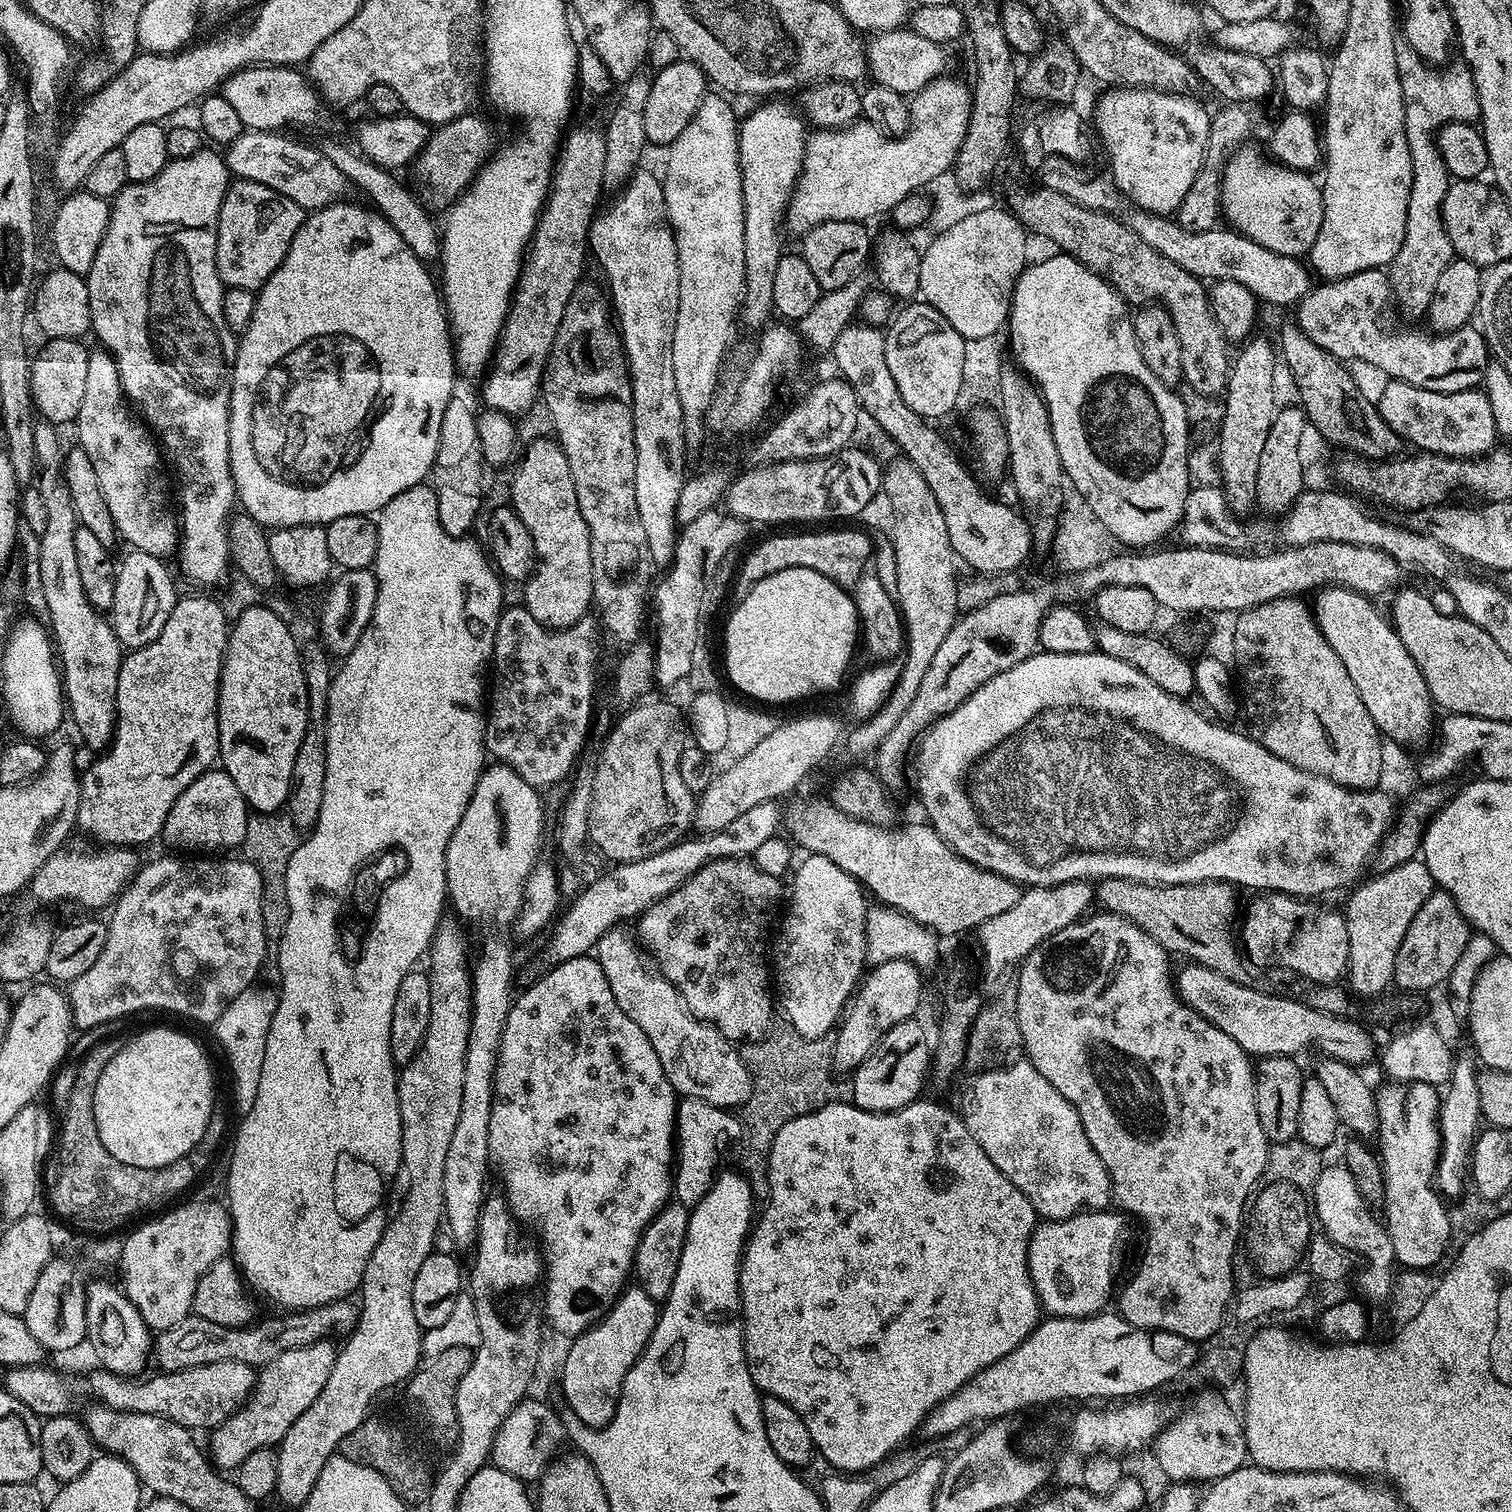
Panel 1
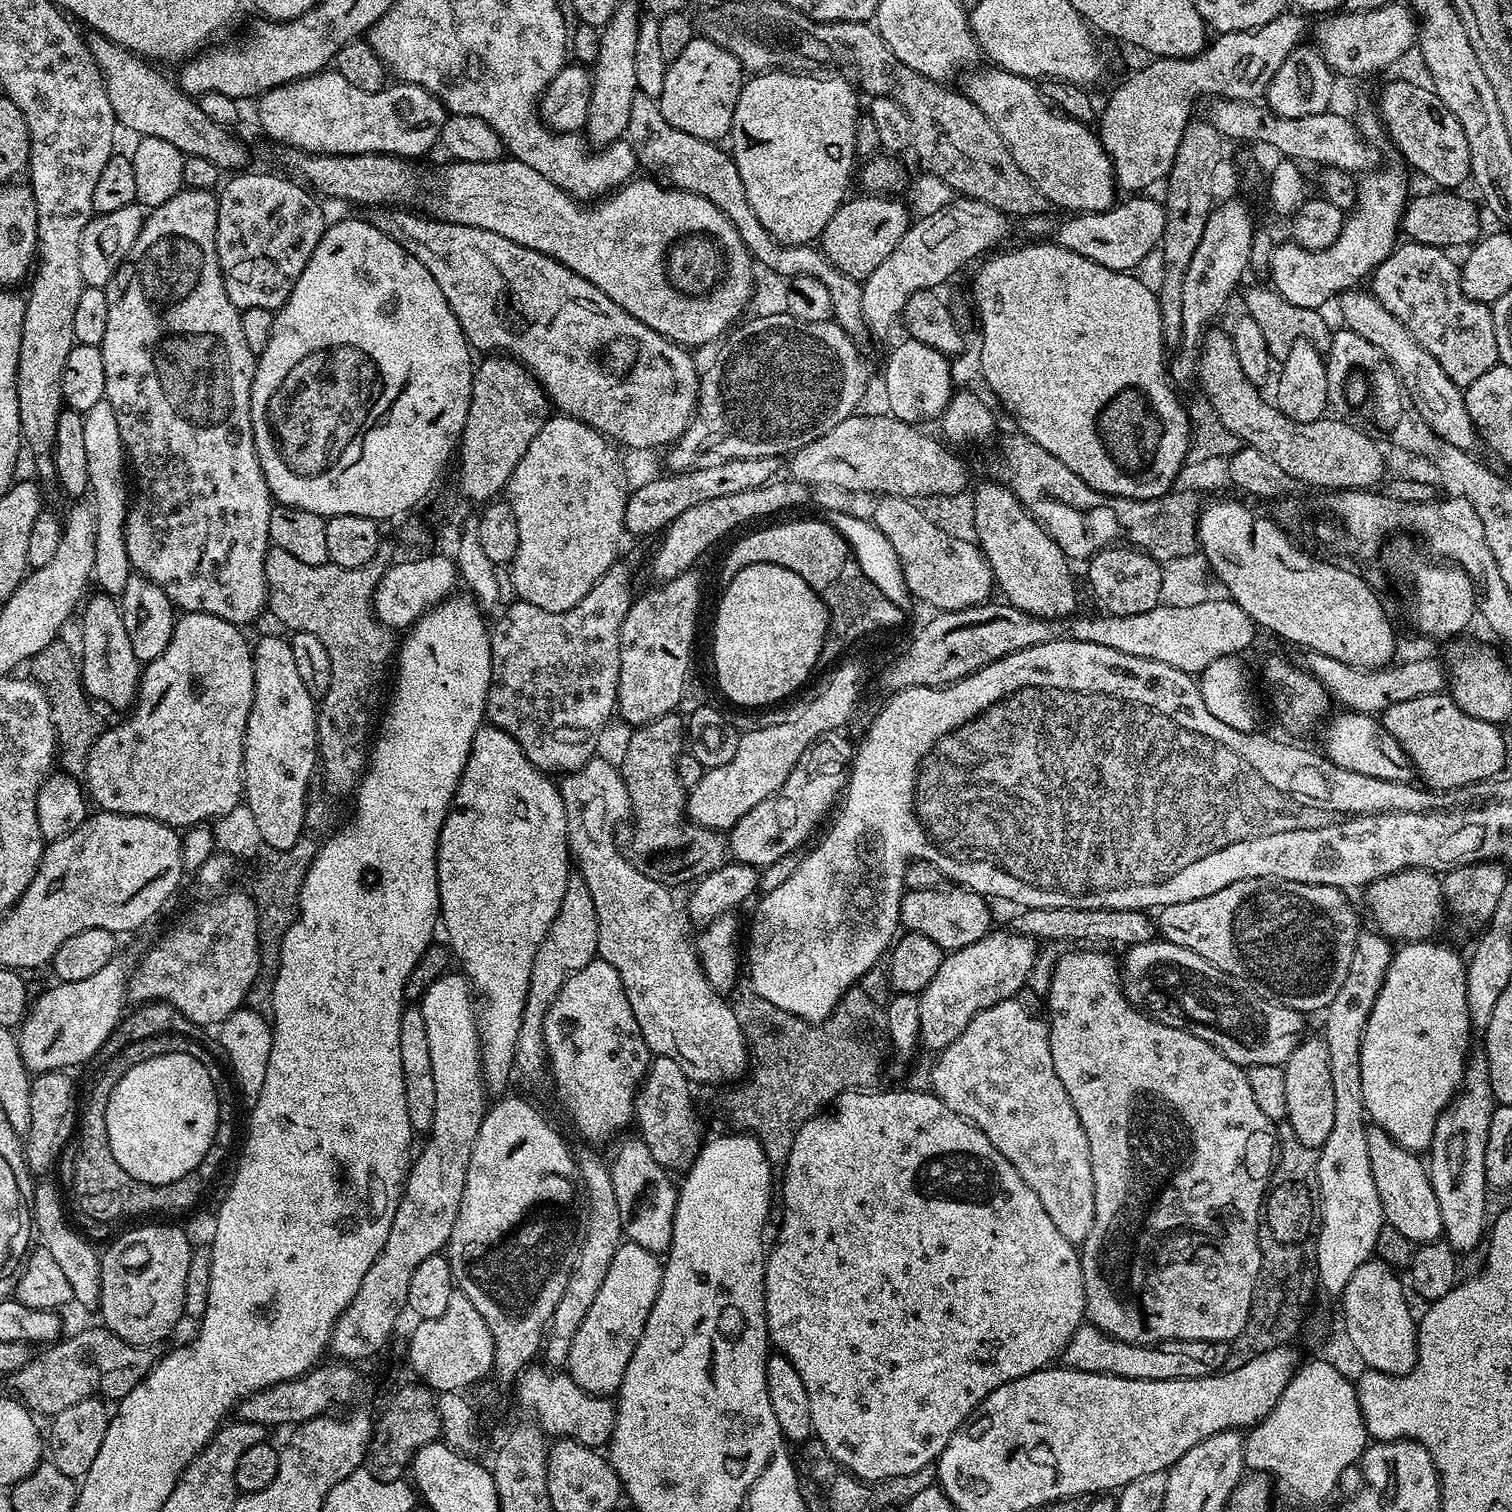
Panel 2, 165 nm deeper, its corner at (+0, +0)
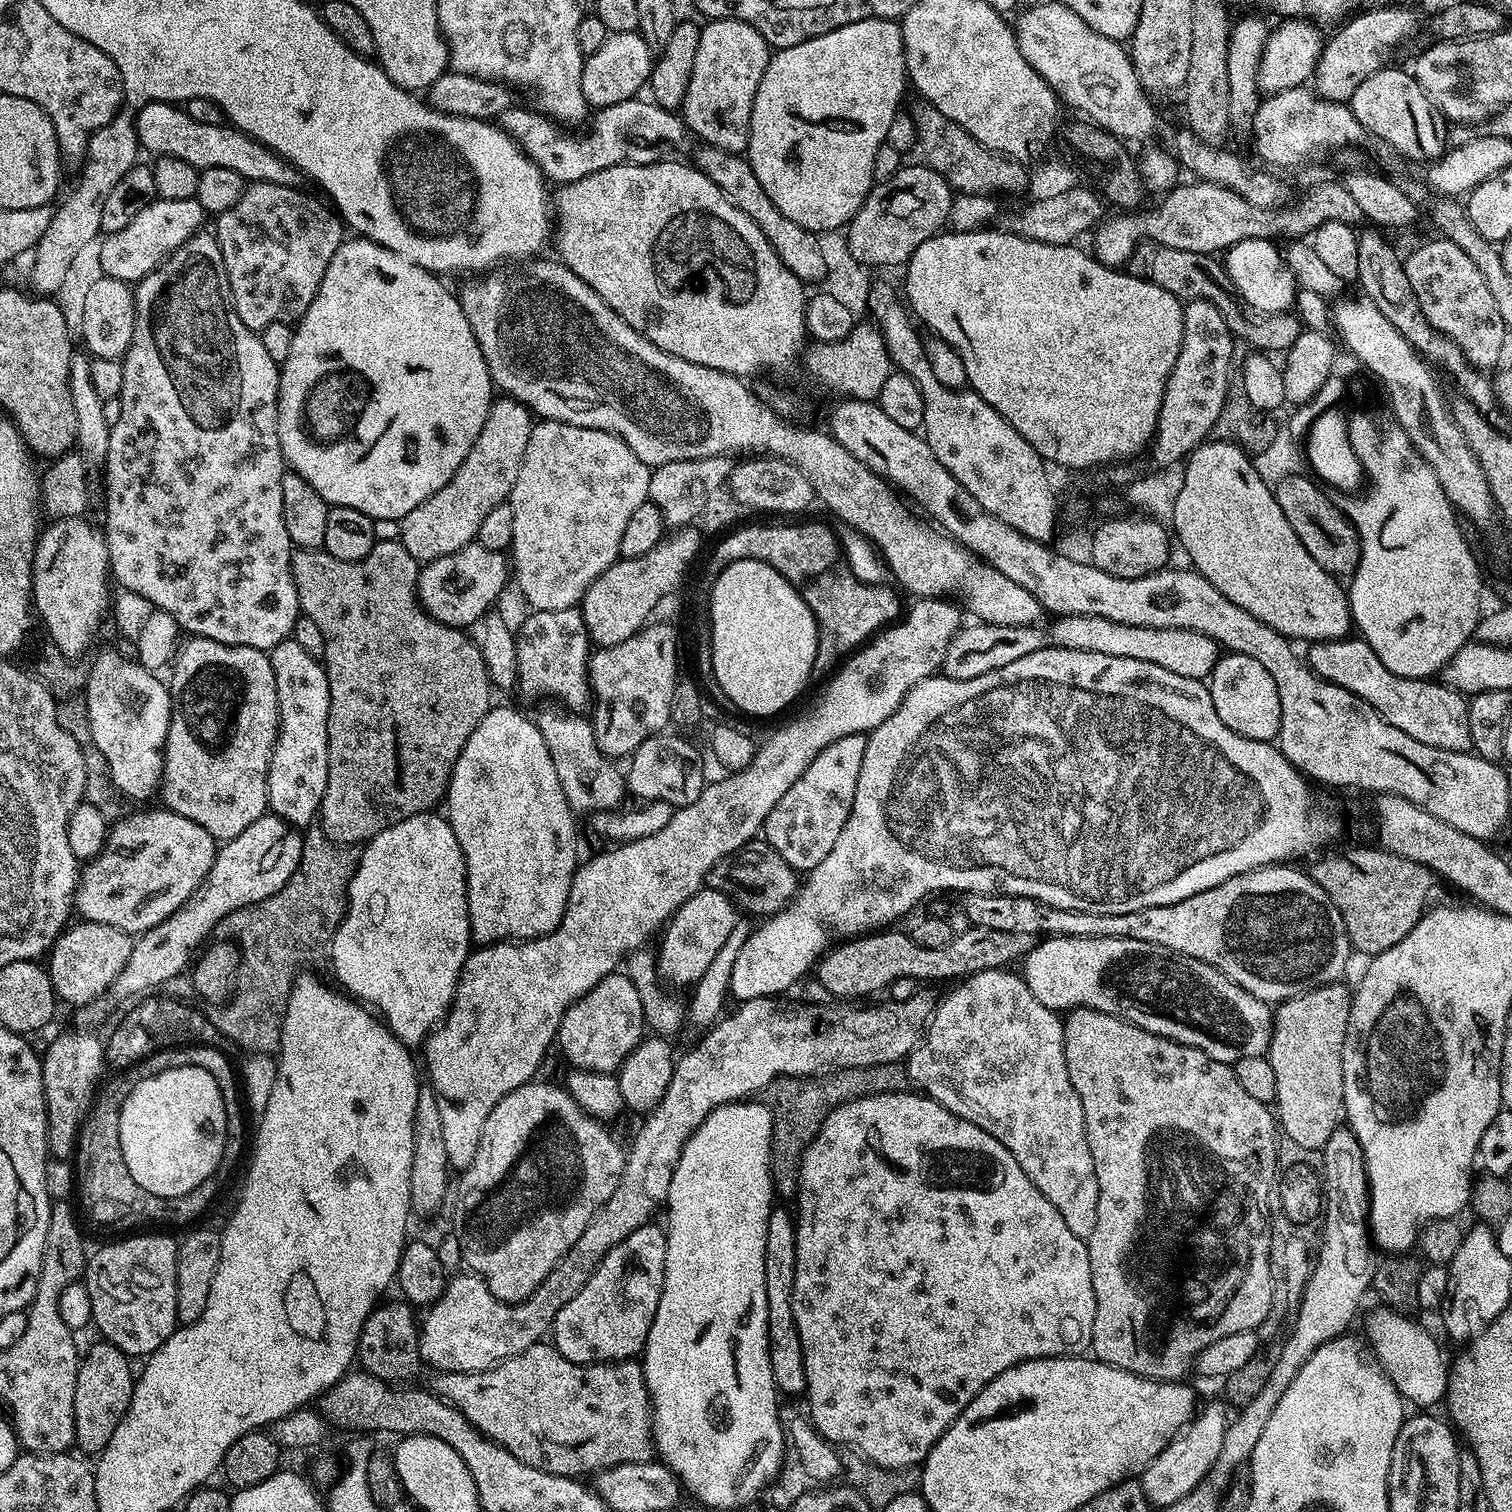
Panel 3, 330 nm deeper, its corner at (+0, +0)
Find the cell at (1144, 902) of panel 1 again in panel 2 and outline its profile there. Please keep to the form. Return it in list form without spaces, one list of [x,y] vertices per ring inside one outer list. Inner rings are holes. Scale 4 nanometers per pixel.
[[[1025,908],[1014,924],[1015,931],[1031,936],[1037,942],[1043,940],[1073,940],[1076,946],[1108,946],[1104,944],[1145,944],[1158,932],[1153,917],[1147,911],[1110,910],[1109,908]]]

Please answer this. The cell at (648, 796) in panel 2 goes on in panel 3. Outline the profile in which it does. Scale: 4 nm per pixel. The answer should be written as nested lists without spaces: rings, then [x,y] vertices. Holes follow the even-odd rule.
[[[757,838],[743,844],[739,852],[713,866],[706,884],[707,887],[729,896],[737,909],[744,911],[745,908],[746,911],[753,912],[748,913],[753,917],[767,918],[780,912],[791,902],[798,891],[796,879],[798,873],[788,865],[786,858],[782,858],[782,854],[778,854],[778,850],[774,850],[774,846],[770,846],[767,840]]]

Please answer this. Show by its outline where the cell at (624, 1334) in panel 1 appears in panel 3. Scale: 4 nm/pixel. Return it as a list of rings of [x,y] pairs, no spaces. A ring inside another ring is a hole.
[[[644,1224],[611,1248],[590,1274],[590,1282],[558,1310],[550,1329],[554,1347],[575,1364],[610,1364],[639,1357],[650,1334],[666,1274],[668,1238],[663,1227]]]

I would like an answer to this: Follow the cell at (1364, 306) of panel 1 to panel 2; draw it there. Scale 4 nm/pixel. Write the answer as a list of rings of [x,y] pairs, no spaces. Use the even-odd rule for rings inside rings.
[[[1397,243],[1392,253],[1371,273],[1372,295],[1414,334],[1414,338],[1446,370],[1452,381],[1461,386],[1473,384],[1486,370],[1498,363],[1498,341],[1494,338],[1491,307],[1466,298],[1460,281],[1460,264],[1452,261],[1443,248]]]

